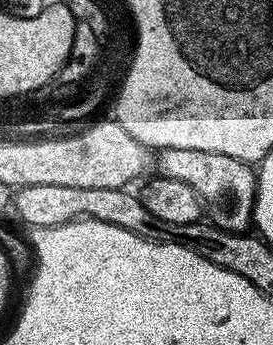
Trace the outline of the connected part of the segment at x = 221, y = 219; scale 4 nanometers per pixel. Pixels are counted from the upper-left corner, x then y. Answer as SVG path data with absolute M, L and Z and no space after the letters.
M171 147L156 154L155 169L160 176L179 179L199 195L204 216L218 229L243 233L253 225L253 204L257 194L257 175L247 161L215 155L215 151L190 151L188 147Z

